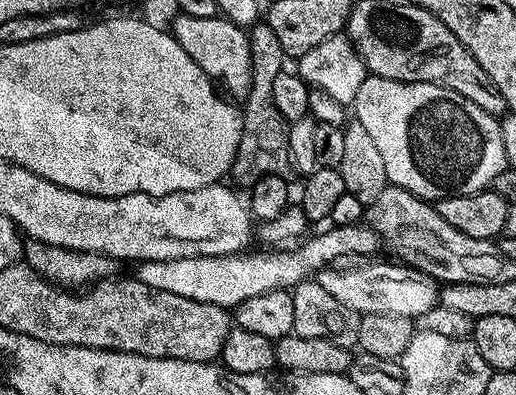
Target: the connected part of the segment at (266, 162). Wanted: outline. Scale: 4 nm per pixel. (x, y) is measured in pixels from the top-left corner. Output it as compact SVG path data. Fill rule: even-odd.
M267 22L254 23L248 29L247 35L253 55L253 86L243 100L241 141L235 154L231 176L245 184L244 186L252 186L264 176L292 177L295 168L289 154L289 124L283 114L279 114L279 106L275 106L274 83L277 75L286 67L285 51L283 46L279 46L279 37L275 30Z

